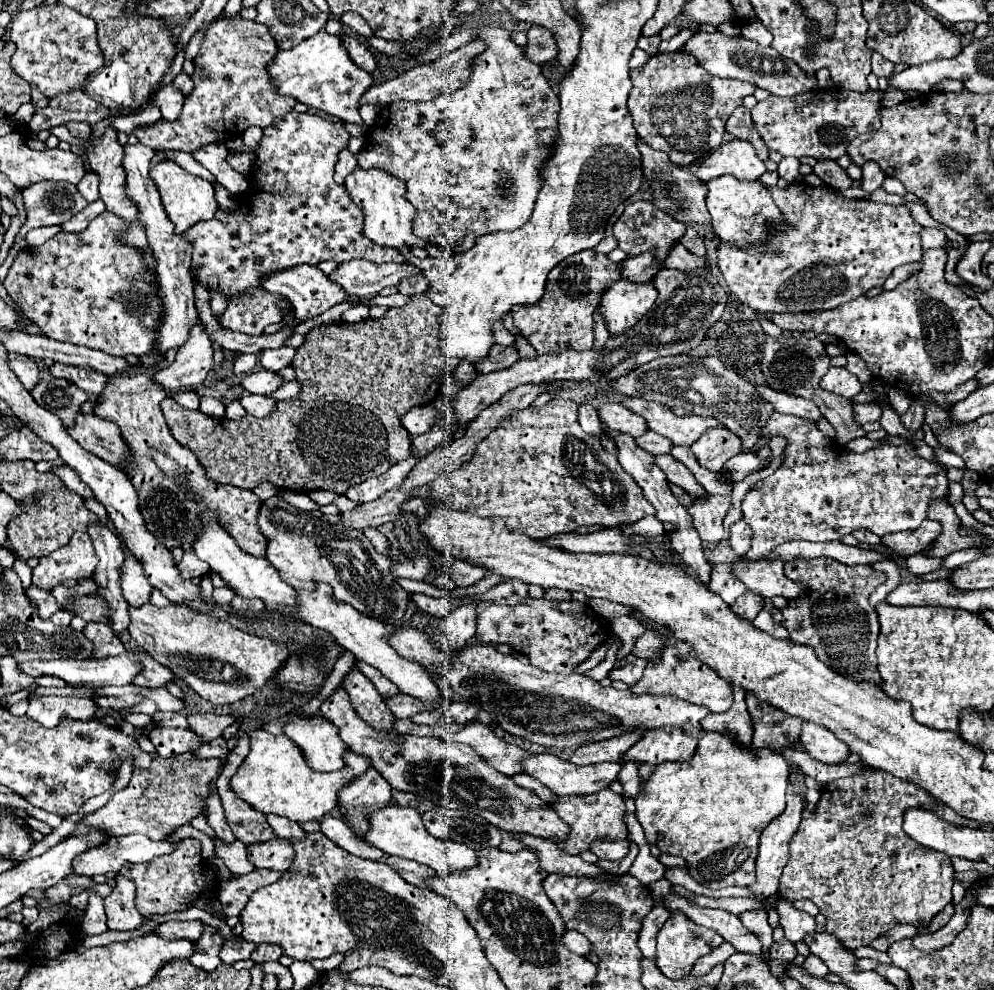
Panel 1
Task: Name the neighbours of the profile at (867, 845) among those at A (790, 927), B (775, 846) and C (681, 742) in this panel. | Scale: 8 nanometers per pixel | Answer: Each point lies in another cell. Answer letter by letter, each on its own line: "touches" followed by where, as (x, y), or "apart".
A: touches (785, 898)
B: touches (789, 856)
C: apart

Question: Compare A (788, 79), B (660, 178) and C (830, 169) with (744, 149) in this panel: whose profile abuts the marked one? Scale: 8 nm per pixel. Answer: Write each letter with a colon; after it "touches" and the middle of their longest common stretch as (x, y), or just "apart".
A: apart
B: touches (698, 178)
C: apart

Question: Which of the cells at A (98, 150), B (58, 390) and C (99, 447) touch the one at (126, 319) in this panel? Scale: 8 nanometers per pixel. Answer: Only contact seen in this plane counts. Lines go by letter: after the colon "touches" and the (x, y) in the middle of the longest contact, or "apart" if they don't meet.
A: touches (129, 243)
B: apart
C: apart

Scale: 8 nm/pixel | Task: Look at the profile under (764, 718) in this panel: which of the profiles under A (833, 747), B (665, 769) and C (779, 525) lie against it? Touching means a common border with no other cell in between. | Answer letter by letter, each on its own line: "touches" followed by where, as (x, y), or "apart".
A: touches (800, 729)
B: touches (765, 747)
C: apart

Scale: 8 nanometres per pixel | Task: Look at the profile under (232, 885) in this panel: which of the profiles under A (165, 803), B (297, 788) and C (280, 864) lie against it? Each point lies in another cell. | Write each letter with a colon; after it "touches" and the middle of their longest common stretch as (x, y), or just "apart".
A: apart
B: apart
C: touches (262, 868)

